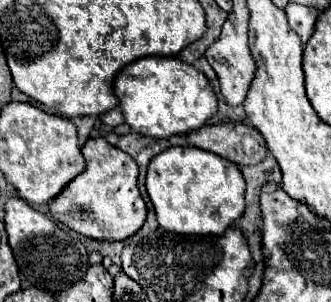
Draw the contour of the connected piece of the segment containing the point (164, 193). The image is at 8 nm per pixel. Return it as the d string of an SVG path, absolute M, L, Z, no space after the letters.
M173 146L157 154L149 162L145 186L157 222L175 234L223 234L245 210L245 180L237 164L195 146Z

